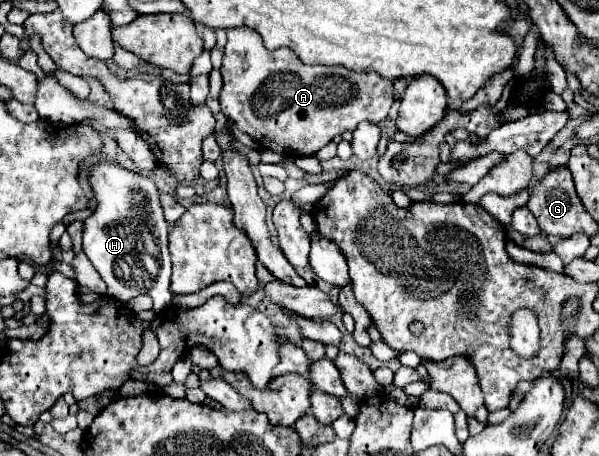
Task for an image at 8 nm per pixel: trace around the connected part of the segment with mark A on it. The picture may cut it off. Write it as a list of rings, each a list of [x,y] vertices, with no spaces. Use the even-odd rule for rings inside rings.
[[[234,27],[226,31],[228,41],[224,47],[222,59],[222,91],[220,91],[220,107],[222,113],[246,135],[276,153],[286,155],[314,155],[332,137],[354,131],[360,121],[380,123],[388,117],[392,107],[392,81],[384,77],[376,77],[376,73],[352,73],[346,67],[326,67],[326,65],[304,65],[294,51],[290,49],[276,49],[268,51],[262,45],[262,37],[250,27]]]

